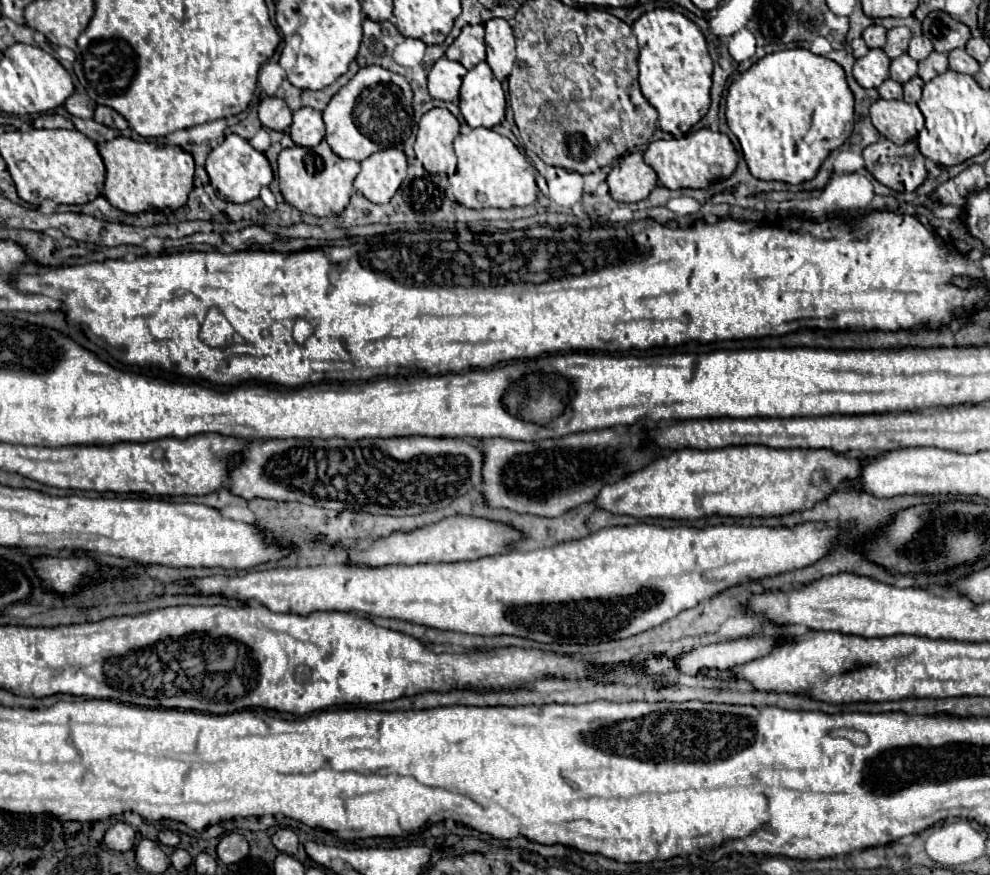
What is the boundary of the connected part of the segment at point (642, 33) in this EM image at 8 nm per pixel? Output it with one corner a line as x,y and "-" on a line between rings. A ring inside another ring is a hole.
656,8
642,14
632,26
640,46
640,88
646,100
658,110
658,124
664,132
684,136
710,108
712,58
698,24
670,8

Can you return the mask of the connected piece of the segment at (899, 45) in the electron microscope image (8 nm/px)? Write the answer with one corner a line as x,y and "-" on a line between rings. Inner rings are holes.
898,26
898,28
888,30
888,42
886,42
886,46
884,46
884,52
886,52
890,58
898,58
900,54
904,54
904,52
908,50
910,38
912,38
912,32
910,32
910,28
906,28
906,26

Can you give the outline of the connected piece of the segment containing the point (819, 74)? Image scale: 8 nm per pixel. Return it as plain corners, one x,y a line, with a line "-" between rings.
801,47
780,50
764,56
732,82
726,94
726,120
732,134
740,140
752,176
760,180
802,184
812,180
828,154
850,138
854,128
854,94
848,88
842,66
834,60

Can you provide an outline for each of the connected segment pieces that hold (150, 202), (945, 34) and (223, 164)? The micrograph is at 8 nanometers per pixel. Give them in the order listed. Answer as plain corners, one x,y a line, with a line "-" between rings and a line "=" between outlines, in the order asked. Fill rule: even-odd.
118,136
100,146
100,156
106,164
104,196
108,202
128,214
154,210
178,210
186,204
194,180
194,160
178,146
160,142
136,142
=
938,10
930,12
922,22
922,34
930,38
936,52
948,54
954,48
964,48
970,40
970,28
962,22
956,22
950,14
=
228,134
224,138
222,144
218,144
206,160
206,172
210,176
210,184
212,188
218,192
218,196
226,198
228,202
250,202
254,198
258,198
260,190
264,186
268,186
274,178
272,174
272,166
268,162
268,158
254,150
248,140
240,138
238,134

